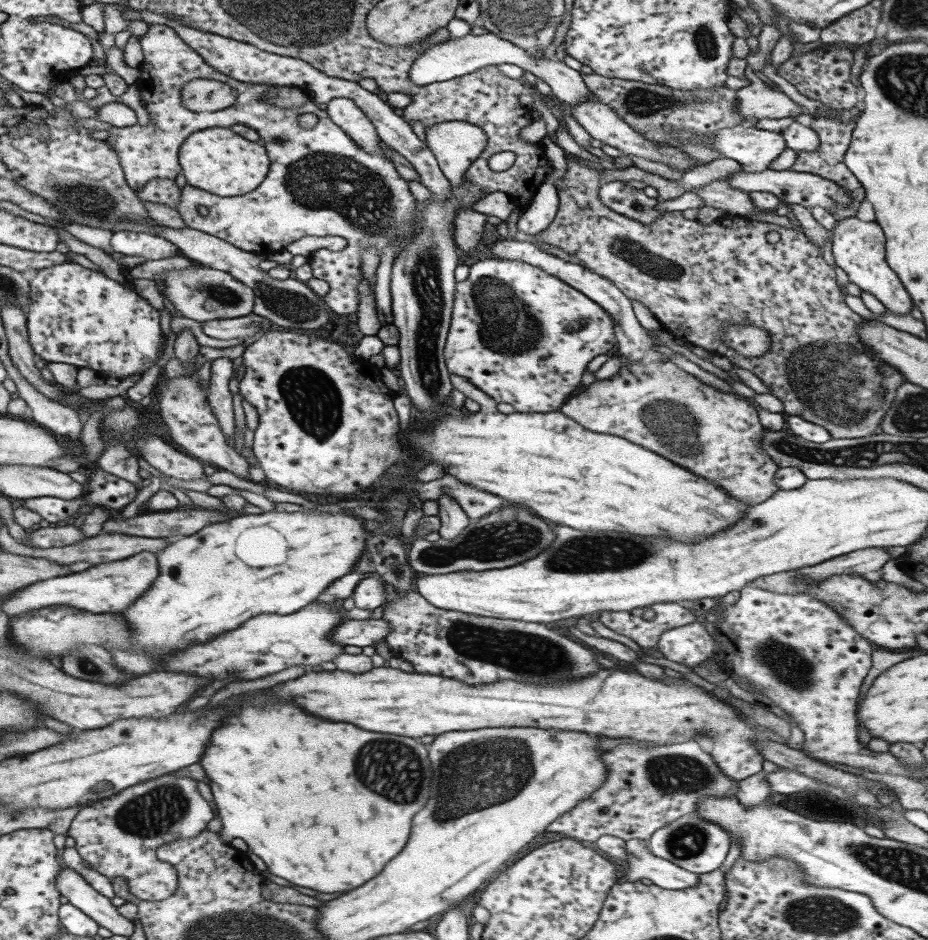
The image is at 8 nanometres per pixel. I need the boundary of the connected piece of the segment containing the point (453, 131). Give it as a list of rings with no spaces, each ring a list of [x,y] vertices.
[[[451,120],[421,128],[419,133],[434,153],[439,167],[452,186],[461,186],[465,172],[486,148],[487,136],[484,129],[466,121]]]

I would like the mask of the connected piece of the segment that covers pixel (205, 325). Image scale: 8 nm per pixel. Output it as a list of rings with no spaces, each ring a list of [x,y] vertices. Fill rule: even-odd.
[[[252,312],[233,319],[204,321],[202,323],[202,332],[206,333],[206,336],[220,340],[238,338],[244,342],[260,330],[270,330],[271,325],[272,322],[268,318]]]

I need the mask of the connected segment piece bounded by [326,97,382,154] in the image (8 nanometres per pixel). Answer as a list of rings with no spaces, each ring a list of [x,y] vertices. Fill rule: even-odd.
[[[334,98],[327,102],[326,112],[364,152],[382,154],[374,123],[352,99]]]

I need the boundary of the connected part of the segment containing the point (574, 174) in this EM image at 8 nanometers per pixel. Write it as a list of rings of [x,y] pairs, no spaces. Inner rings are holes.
[[[566,156],[567,171],[566,175],[555,183],[556,192],[559,196],[559,205],[554,220],[550,226],[538,234],[534,234],[534,238],[538,242],[546,242],[552,246],[558,246],[562,250],[568,252],[576,257],[576,260],[581,260],[582,266],[586,267],[589,271],[596,273],[612,281],[630,300],[636,299],[642,302],[644,306],[648,307],[650,312],[660,322],[662,328],[670,332],[674,338],[680,338],[688,344],[696,344],[701,346],[709,353],[726,356],[731,364],[736,364],[738,368],[750,370],[752,374],[758,376],[762,383],[770,387],[770,393],[775,398],[778,398],[784,404],[784,413],[787,415],[800,416],[803,420],[818,424],[828,430],[832,439],[843,438],[862,438],[880,432],[879,426],[884,419],[885,413],[895,400],[897,389],[905,384],[906,380],[902,376],[902,372],[898,372],[894,366],[882,362],[882,360],[872,360],[872,356],[866,352],[866,346],[862,344],[860,336],[858,336],[858,327],[860,321],[864,321],[862,316],[852,311],[844,301],[845,292],[839,288],[836,280],[836,272],[834,268],[826,263],[822,257],[822,249],[818,243],[812,242],[808,239],[808,235],[804,233],[802,225],[794,222],[793,228],[786,228],[774,223],[766,223],[758,220],[750,219],[740,215],[726,214],[716,219],[711,224],[703,224],[698,219],[689,220],[682,215],[682,211],[665,212],[660,219],[652,221],[652,223],[641,223],[638,220],[628,218],[626,215],[614,212],[608,206],[604,206],[600,202],[598,196],[598,189],[602,185],[600,181],[600,174],[602,172],[586,166],[578,161],[573,160],[571,156]],[[774,230],[780,234],[780,240],[776,243],[770,243],[766,239],[766,234]],[[728,325],[756,325],[766,329],[768,335],[772,337],[772,348],[768,348],[768,352],[760,358],[746,358],[740,356],[736,350],[728,348],[728,344],[724,344],[722,340],[722,333],[724,327]]]

